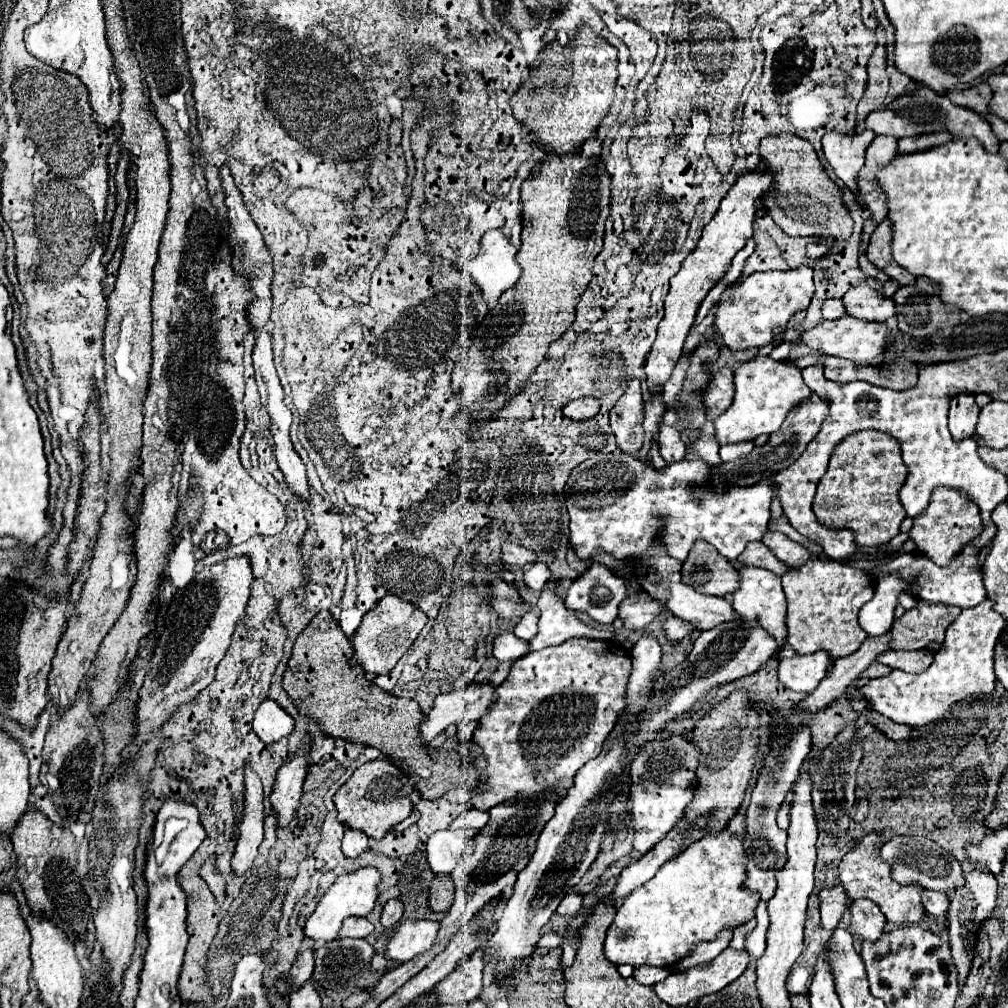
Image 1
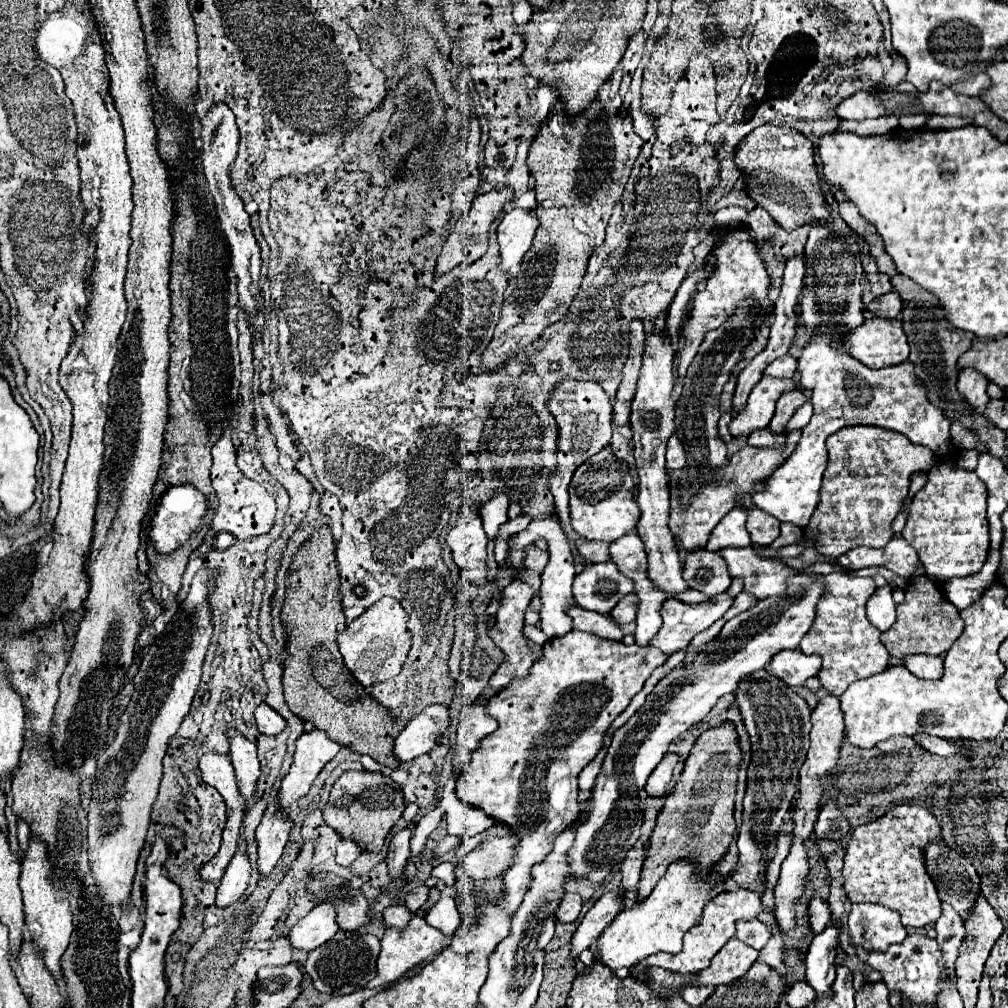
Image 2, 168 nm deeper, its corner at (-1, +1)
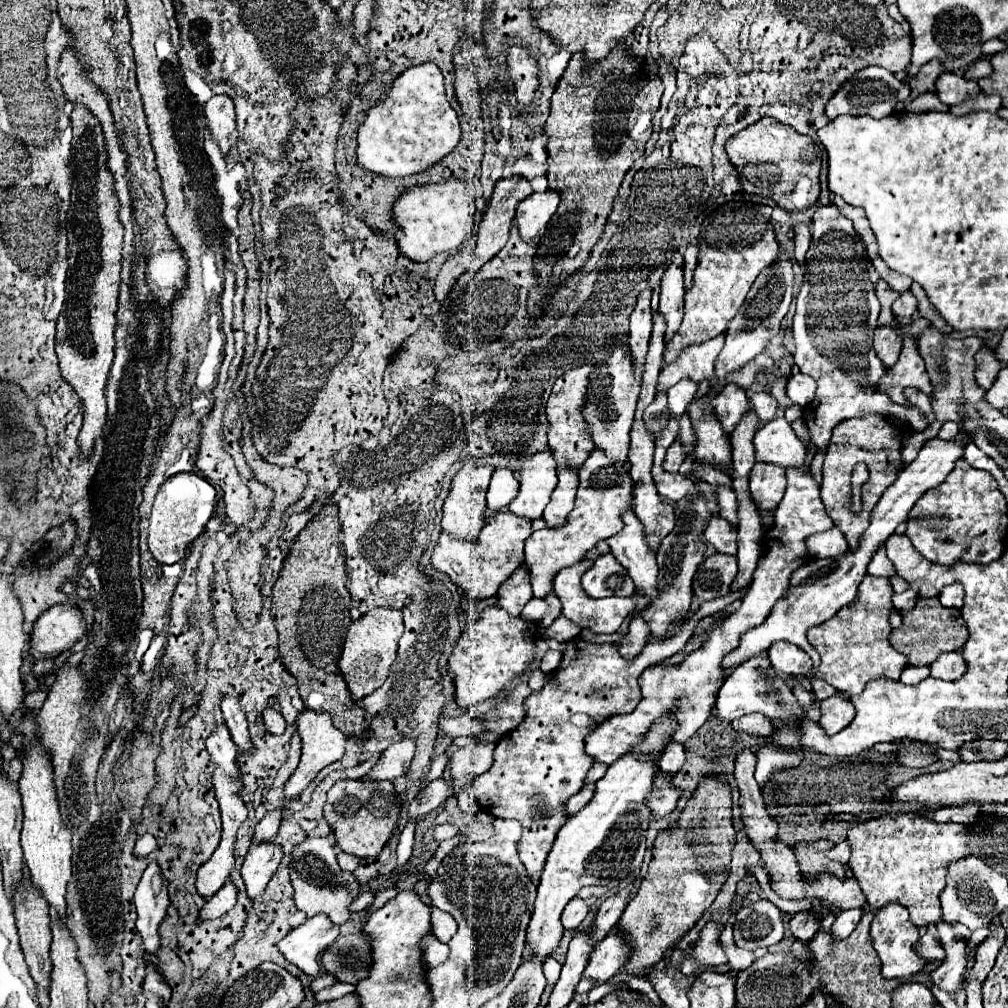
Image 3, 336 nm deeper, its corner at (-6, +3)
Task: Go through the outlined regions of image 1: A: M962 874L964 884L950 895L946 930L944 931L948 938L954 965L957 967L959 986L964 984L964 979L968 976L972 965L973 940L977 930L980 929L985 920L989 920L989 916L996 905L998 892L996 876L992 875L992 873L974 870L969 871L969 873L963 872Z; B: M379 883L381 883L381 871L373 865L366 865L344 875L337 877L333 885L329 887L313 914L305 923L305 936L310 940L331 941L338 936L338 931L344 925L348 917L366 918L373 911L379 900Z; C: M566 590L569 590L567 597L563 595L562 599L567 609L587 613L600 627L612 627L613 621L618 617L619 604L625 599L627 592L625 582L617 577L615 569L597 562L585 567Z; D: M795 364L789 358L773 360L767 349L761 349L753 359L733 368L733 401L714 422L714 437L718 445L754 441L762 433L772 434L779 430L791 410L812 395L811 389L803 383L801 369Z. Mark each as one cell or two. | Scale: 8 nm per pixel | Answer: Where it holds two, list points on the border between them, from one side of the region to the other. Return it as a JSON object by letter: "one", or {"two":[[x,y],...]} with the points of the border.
{"A":"one","B":"one","C":"one","D":"one"}

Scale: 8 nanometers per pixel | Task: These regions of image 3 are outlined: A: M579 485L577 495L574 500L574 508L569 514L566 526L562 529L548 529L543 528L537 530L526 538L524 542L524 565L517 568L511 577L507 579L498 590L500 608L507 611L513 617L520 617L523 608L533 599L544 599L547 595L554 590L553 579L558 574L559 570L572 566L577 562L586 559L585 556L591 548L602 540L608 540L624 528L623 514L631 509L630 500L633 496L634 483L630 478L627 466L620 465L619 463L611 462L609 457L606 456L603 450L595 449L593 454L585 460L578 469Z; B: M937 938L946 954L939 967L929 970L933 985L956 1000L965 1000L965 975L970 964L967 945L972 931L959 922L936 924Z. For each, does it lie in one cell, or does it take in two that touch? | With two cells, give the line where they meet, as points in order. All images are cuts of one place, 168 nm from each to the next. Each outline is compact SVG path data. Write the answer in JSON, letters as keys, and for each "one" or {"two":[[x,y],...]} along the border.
{"A":{"two":[[524,564],[529,575],[533,596]]},"B":"one"}

